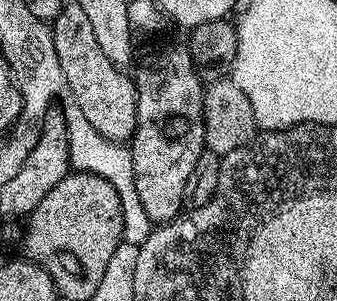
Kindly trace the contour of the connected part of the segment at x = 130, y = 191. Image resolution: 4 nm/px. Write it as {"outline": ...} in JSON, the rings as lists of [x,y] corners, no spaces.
{"outline":[[[75,106],[71,107],[67,114],[67,131],[65,132],[68,136],[70,167],[76,173],[90,174],[99,177],[100,180],[106,180],[119,196],[124,223],[129,226],[132,224],[135,228],[143,228],[142,230],[150,229],[151,219],[147,217],[141,206],[141,198],[137,198],[130,151],[120,141],[107,139],[105,135],[97,132]]]}

